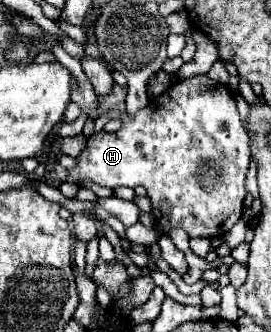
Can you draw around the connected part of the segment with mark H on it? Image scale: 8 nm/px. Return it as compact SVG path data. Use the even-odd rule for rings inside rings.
M209 75L181 79L155 97L141 113L129 117L123 111L121 121L123 127L119 131L101 131L87 139L75 167L69 171L69 183L91 181L103 187L143 185L153 203L155 225L163 233L181 227L189 237L211 239L225 235L241 219L251 147L229 87L223 87ZM207 173L213 175L211 185L205 181Z

